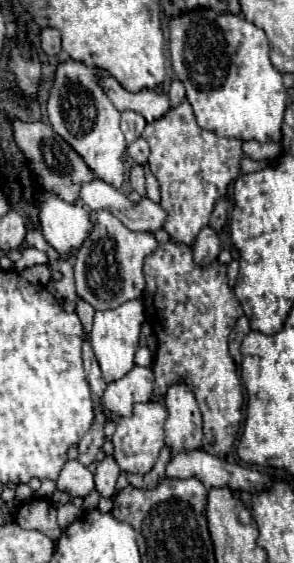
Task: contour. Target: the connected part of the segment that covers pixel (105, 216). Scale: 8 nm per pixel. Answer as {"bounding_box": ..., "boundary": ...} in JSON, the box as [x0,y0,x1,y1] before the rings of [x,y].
{"bounding_box":[74,210,158,310],"boundary":[[[100,210],[92,212],[94,230],[76,252],[74,258],[74,278],[76,278],[76,294],[78,298],[92,304],[98,310],[114,310],[114,306],[122,306],[122,302],[140,298],[144,292],[144,274],[142,262],[148,254],[152,254],[158,246],[150,232],[132,232],[128,230],[112,212]]]}

